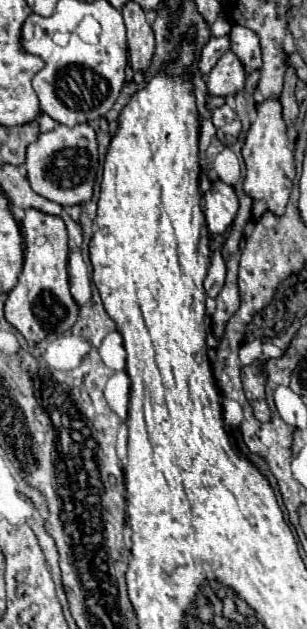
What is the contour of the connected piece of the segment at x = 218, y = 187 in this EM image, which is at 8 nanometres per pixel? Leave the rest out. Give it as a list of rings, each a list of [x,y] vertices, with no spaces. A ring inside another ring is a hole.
[[[214,181],[210,191],[204,193],[204,203],[206,203],[204,215],[210,233],[214,235],[224,233],[238,211],[238,199],[234,189],[222,181]]]

